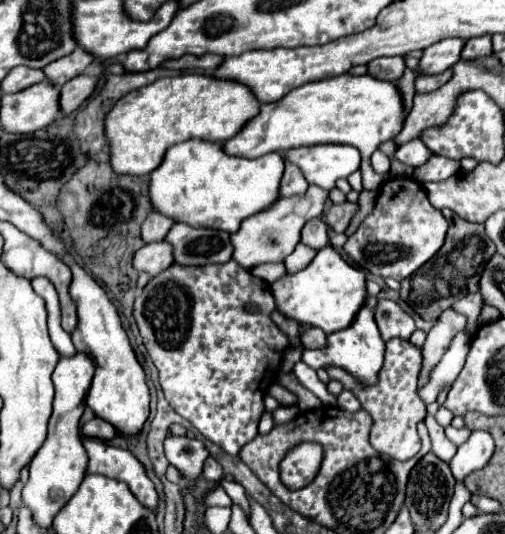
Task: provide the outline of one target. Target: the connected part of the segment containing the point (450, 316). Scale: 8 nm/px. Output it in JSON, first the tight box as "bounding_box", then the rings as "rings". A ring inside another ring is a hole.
{"bounding_box":[418,308,466,384],"rings":[[[448,308],[440,314],[440,318],[436,320],[436,324],[430,328],[426,342],[422,346],[424,352],[424,366],[418,378],[418,384],[424,384],[428,380],[428,374],[432,370],[432,366],[436,366],[440,362],[440,358],[444,356],[444,352],[448,350],[450,342],[454,340],[454,336],[464,330],[466,326],[466,316]]]}

